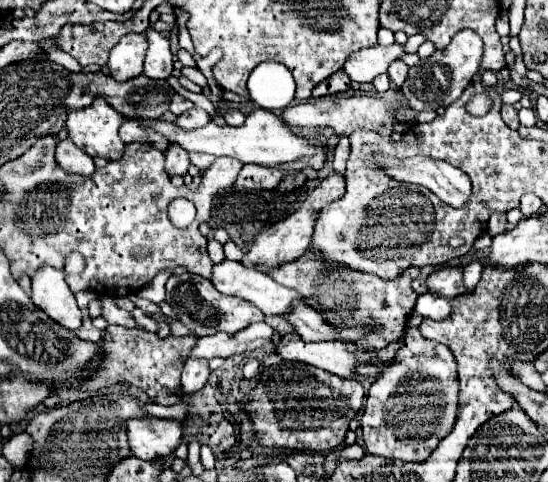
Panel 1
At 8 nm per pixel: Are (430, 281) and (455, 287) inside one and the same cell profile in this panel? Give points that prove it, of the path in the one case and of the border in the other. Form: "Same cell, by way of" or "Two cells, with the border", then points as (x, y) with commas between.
Same cell, by way of (442, 283)

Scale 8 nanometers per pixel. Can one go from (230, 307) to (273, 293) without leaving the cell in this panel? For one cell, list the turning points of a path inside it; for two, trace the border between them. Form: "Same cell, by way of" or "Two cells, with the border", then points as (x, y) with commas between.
Two cells, with the border (211, 279), (211, 282), (219, 292), (254, 304), (266, 316)

